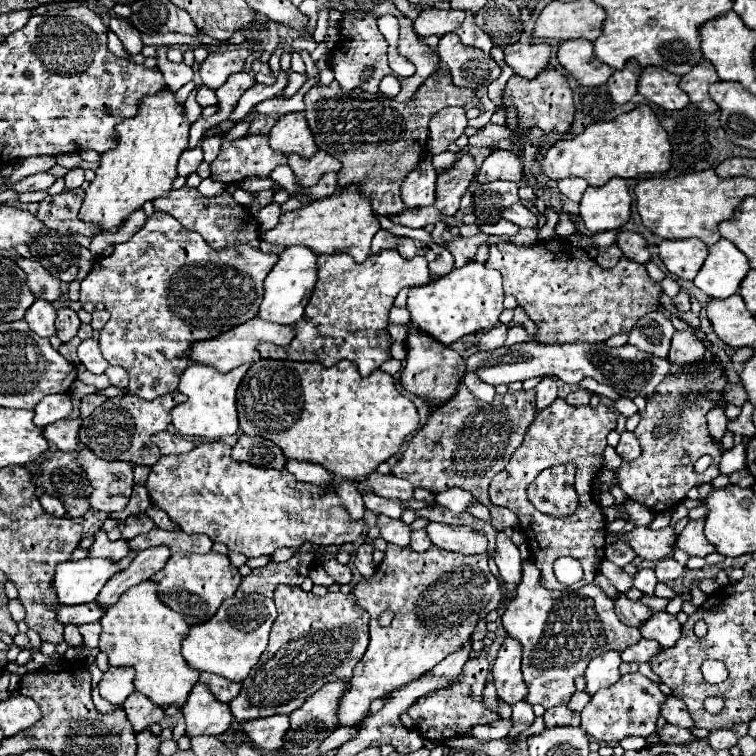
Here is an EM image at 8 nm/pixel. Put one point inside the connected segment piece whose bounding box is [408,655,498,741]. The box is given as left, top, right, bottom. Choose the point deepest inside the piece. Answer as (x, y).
(455, 710)

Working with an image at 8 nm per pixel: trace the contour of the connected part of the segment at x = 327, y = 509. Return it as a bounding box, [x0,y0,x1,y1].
[146,441,364,557]

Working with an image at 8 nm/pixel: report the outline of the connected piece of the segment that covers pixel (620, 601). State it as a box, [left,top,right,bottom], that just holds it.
[614,593,650,627]

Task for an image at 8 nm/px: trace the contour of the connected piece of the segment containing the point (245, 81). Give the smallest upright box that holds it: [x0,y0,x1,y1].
[216,71,254,119]

